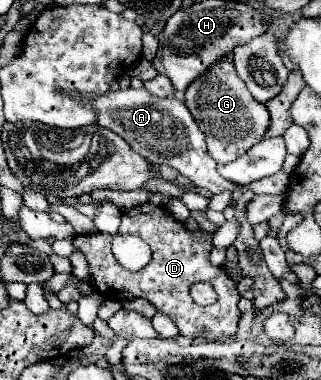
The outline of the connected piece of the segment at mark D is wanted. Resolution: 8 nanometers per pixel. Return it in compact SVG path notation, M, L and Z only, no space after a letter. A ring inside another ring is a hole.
M139 204L121 212L121 226L119 234L137 234L151 246L151 262L141 268L139 272L125 270L111 252L111 234L97 232L97 234L77 234L73 244L81 250L89 262L91 280L97 292L111 300L131 300L133 296L149 300L159 312L165 312L179 328L179 332L187 338L205 338L205 340L223 340L231 338L237 332L239 322L239 308L237 300L239 294L235 290L235 282L227 276L225 268L211 266L209 252L211 252L211 236L205 242L193 238L189 228L175 220L163 206L155 204ZM193 282L211 282L219 300L211 306L199 306L189 296L189 286Z

